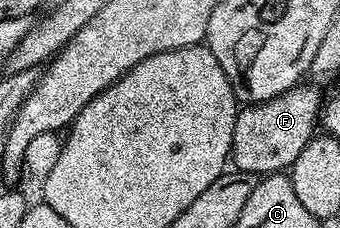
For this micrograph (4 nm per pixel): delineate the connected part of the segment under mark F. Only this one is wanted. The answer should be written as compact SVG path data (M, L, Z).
M314 85L306 86L293 87L268 101L252 103L239 110L230 150L230 159L237 170L265 177L285 172L296 157L300 157L300 149L316 134L324 106L324 95L318 92L321 90Z

